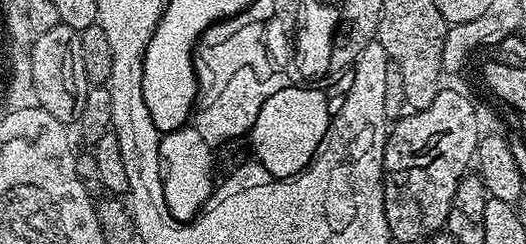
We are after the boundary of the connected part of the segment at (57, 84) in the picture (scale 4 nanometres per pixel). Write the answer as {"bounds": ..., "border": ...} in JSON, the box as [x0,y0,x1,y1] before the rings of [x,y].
{"bounds":[28,25,92,118],"border":[[[59,25],[37,35],[33,41],[35,42],[28,48],[28,54],[34,59],[34,77],[37,82],[38,94],[41,95],[41,102],[45,102],[44,108],[57,118],[73,118],[79,109],[85,108],[86,98],[92,87],[92,83],[86,79],[84,72],[84,56],[82,55],[82,40],[79,31],[70,26]]]}

